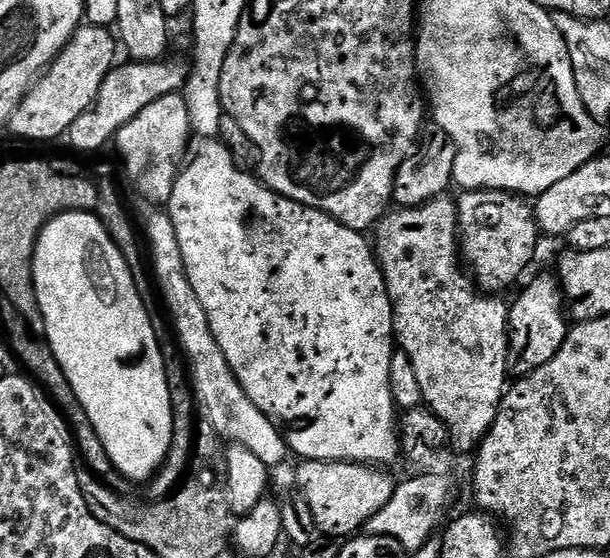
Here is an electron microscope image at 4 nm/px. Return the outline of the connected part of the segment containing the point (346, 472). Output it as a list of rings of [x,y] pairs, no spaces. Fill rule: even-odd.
[[[305,461],[300,465],[302,467],[297,475],[297,483],[301,487],[298,488],[315,517],[318,532],[333,530],[337,535],[352,536],[360,532],[368,524],[369,518],[379,513],[393,496],[395,479],[384,475],[381,472],[384,470],[354,463]]]

